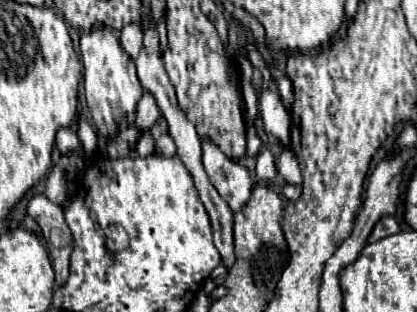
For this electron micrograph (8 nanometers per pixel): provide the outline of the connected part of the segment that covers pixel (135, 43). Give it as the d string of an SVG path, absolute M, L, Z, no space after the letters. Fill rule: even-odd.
M129 23L129 25L125 25L121 29L121 37L119 37L121 39L121 47L129 53L131 59L135 59L139 49L141 49L141 37L143 37L143 33L141 33L141 25L139 23Z

